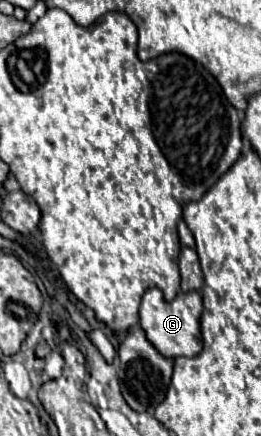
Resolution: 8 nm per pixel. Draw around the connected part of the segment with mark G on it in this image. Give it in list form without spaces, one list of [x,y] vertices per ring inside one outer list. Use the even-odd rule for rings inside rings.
[[[148,289],[140,303],[140,325],[148,341],[162,353],[166,359],[176,357],[196,357],[202,351],[200,339],[200,313],[202,313],[202,295],[200,291],[178,293],[172,301],[164,301],[160,289]]]

